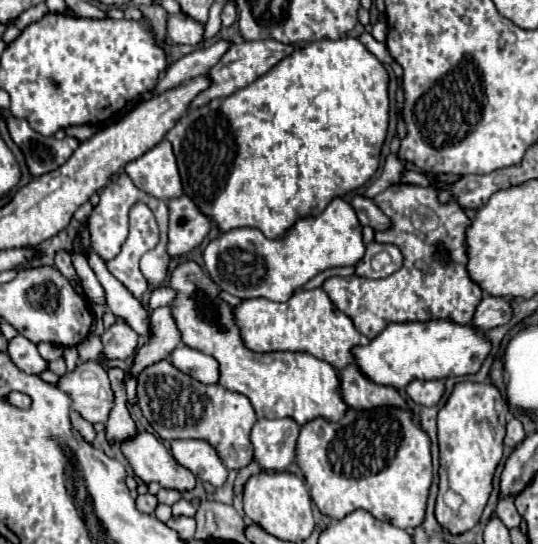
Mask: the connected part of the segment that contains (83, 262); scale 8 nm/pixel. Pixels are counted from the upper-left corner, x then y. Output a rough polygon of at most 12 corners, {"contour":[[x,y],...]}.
{"contour":[[74,253],[72,265],[92,303],[106,303],[104,289],[96,279],[86,255]]}

